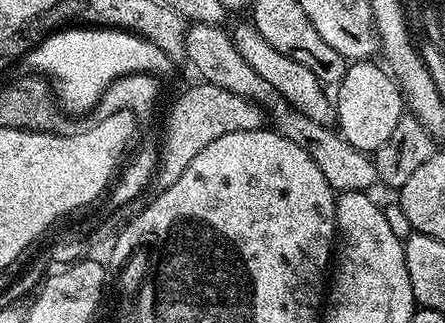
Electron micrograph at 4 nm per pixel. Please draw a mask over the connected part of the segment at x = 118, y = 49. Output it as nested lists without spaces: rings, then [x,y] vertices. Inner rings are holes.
[[[70,27],[53,33],[43,43],[35,46],[33,52],[28,54],[27,61],[34,65],[40,76],[51,80],[54,94],[66,112],[74,115],[83,115],[90,112],[96,106],[100,96],[119,77],[133,73],[147,73],[156,77],[164,77],[173,69],[172,56],[162,51],[161,47],[140,35],[127,30],[118,30],[110,27],[101,29],[81,29],[85,27]]]

